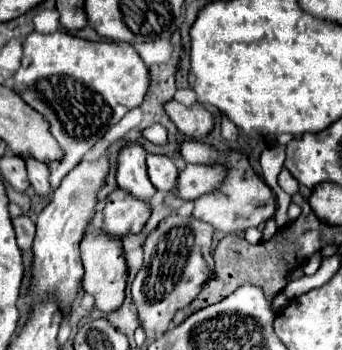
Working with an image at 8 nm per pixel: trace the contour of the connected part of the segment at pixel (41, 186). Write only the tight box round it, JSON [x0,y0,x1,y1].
[24,157,52,197]

